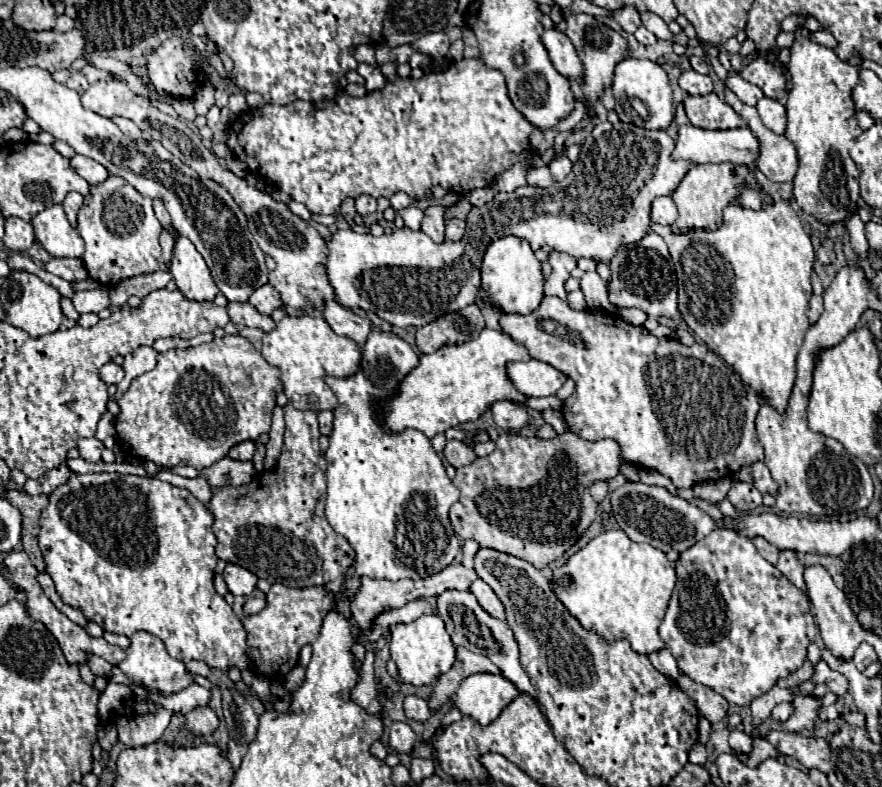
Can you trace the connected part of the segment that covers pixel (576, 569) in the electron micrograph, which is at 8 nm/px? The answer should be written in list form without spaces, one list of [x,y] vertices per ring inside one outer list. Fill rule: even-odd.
[[[604,530],[584,548],[568,558],[566,564],[552,570],[552,588],[564,608],[590,632],[596,632],[606,642],[626,638],[638,654],[652,654],[662,650],[666,644],[658,636],[660,620],[668,608],[672,588],[676,584],[676,574],[666,554],[652,548],[650,544],[632,542],[622,530]]]

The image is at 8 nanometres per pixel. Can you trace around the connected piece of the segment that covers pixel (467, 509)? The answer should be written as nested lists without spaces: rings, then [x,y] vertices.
[[[564,432],[552,440],[500,434],[494,452],[456,470],[452,484],[460,490],[460,500],[450,508],[452,528],[460,538],[472,538],[482,548],[492,548],[522,558],[536,568],[546,568],[556,562],[592,524],[596,516],[596,502],[590,496],[592,482],[614,478],[620,464],[620,446],[614,440],[590,442],[572,432]]]

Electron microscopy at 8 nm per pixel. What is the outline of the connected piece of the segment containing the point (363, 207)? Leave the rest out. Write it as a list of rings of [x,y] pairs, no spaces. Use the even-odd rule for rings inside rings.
[[[362,194],[356,198],[356,212],[366,216],[366,214],[374,214],[376,212],[376,198],[374,196],[368,196],[368,194]]]

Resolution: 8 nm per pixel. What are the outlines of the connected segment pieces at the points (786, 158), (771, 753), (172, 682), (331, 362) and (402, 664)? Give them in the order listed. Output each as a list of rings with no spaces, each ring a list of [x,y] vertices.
[[[724,88],[724,98],[732,108],[736,108],[736,112],[740,112],[740,116],[744,116],[748,128],[752,128],[752,132],[756,132],[756,136],[760,138],[762,152],[756,162],[758,170],[772,182],[790,182],[798,170],[794,144],[786,136],[778,136],[772,130],[764,128],[756,108],[742,104],[730,88]]]
[[[756,738],[754,740],[754,750],[752,750],[752,754],[750,756],[742,756],[742,758],[746,758],[748,762],[748,766],[760,766],[766,758],[776,758],[778,756],[778,750],[770,744],[770,742],[766,742],[764,738]]]
[[[136,632],[132,638],[130,638],[130,648],[126,650],[126,658],[118,664],[118,668],[134,682],[150,688],[150,690],[158,690],[158,692],[164,692],[164,694],[176,694],[184,688],[188,688],[194,678],[192,674],[186,670],[186,666],[172,658],[168,652],[166,652],[166,646],[160,638],[156,638],[154,634],[150,632]]]
[[[308,314],[302,316],[286,316],[282,318],[272,332],[268,332],[262,340],[262,356],[268,364],[280,368],[284,394],[290,404],[298,410],[334,410],[338,400],[334,392],[326,386],[324,376],[348,378],[358,366],[362,352],[348,340],[346,336],[338,336],[324,318],[314,318]]]
[[[428,614],[428,616],[420,616],[410,624],[396,624],[392,628],[390,656],[398,666],[398,674],[402,682],[412,686],[424,686],[424,684],[432,684],[440,674],[448,672],[448,668],[456,660],[456,648],[444,628],[442,618],[438,614]]]

